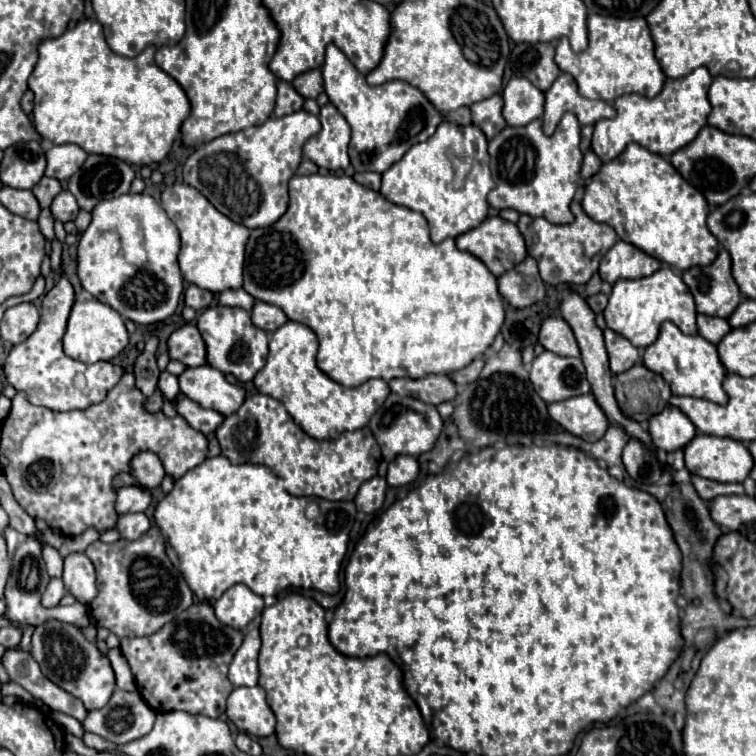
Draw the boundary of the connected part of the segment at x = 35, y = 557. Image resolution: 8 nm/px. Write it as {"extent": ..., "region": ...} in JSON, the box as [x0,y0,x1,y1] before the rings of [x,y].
{"extent":[4,526,64,630],"region":[[[8,526],[6,532],[4,532],[4,538],[6,538],[6,544],[8,544],[8,556],[10,556],[10,562],[12,562],[12,572],[10,572],[10,578],[8,578],[8,584],[6,584],[6,592],[4,592],[4,600],[6,600],[4,618],[18,630],[26,630],[32,624],[38,626],[40,622],[46,622],[48,618],[64,618],[62,608],[44,608],[40,604],[40,598],[42,598],[42,594],[44,594],[44,590],[50,582],[50,576],[48,576],[44,560],[42,560],[42,548],[44,546],[60,548],[62,542],[64,542],[64,536],[54,532],[52,528],[48,528],[38,538],[38,536],[20,534],[12,526]]]}

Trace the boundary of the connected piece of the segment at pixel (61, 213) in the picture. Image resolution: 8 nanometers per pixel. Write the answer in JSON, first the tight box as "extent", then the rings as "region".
{"extent":[50,190,80,222],"region":[[[62,190],[62,192],[54,198],[50,210],[52,210],[52,214],[54,214],[56,220],[68,222],[68,220],[76,220],[80,206],[78,206],[76,198],[74,198],[68,190]]]}

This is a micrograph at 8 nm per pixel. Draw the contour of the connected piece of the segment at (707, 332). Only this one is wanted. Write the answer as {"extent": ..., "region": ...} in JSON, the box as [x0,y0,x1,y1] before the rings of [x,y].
{"extent":[698,314,730,344],"region":[[[698,314],[698,334],[702,338],[706,338],[712,344],[718,344],[728,332],[730,332],[730,324],[724,318],[716,318],[716,316],[704,316]]]}

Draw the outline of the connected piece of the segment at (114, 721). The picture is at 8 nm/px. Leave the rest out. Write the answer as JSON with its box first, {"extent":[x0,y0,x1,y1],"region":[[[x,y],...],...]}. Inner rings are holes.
{"extent":[82,690,156,744],"region":[[[116,690],[110,702],[100,710],[92,710],[82,726],[114,744],[128,744],[146,736],[154,726],[154,718],[156,712],[138,692]]]}

